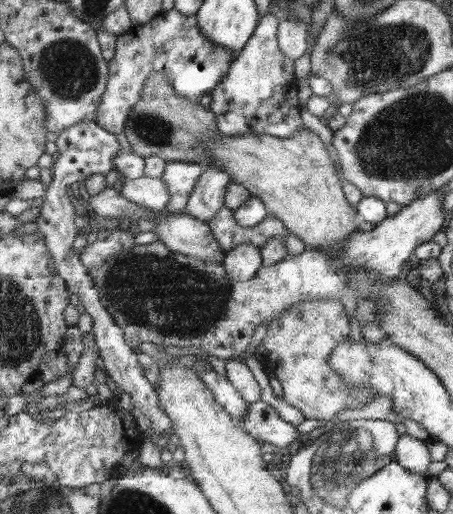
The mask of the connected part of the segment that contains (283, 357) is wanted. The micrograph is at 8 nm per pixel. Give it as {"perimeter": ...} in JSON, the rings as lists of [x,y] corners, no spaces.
{"perimeter":[[[338,300],[297,302],[290,310],[269,324],[263,338],[267,353],[260,358],[267,373],[277,374],[284,387],[284,401],[296,407],[305,420],[330,424],[343,409],[362,407],[371,401],[362,385],[346,387],[328,366],[331,351],[349,333],[348,317]]]}

